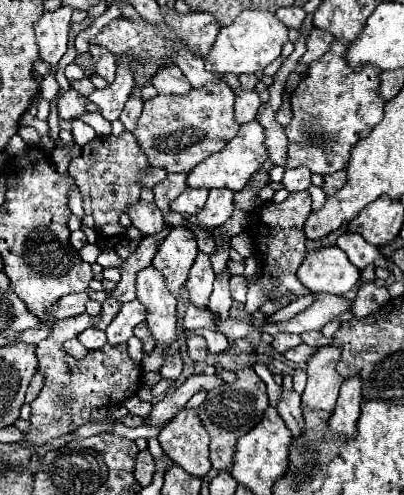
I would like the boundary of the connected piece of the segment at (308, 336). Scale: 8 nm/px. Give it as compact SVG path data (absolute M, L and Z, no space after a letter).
M302 332L302 334L300 334L300 338L302 338L302 342L304 342L304 344L314 346L314 348L330 344L330 340L328 340L322 332Z

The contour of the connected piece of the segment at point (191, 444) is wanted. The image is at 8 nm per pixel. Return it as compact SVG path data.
M182 408L158 434L164 452L188 474L206 476L210 472L210 436L194 408Z

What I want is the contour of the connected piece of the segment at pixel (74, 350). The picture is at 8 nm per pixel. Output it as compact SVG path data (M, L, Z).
M78 338L66 340L66 342L64 342L64 350L66 350L70 356L74 356L74 358L84 358L86 352L88 352L88 350L82 346L82 342L80 342Z

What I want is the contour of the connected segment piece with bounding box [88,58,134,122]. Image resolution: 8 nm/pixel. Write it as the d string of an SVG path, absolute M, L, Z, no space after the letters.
M124 58L118 62L118 70L116 70L116 80L114 84L108 84L98 92L92 92L88 98L90 102L100 106L100 114L114 122L118 120L122 106L126 104L130 92L134 88L134 68L132 68L132 60Z

